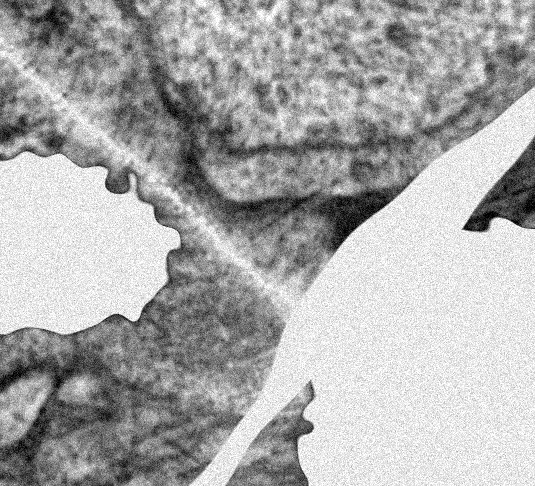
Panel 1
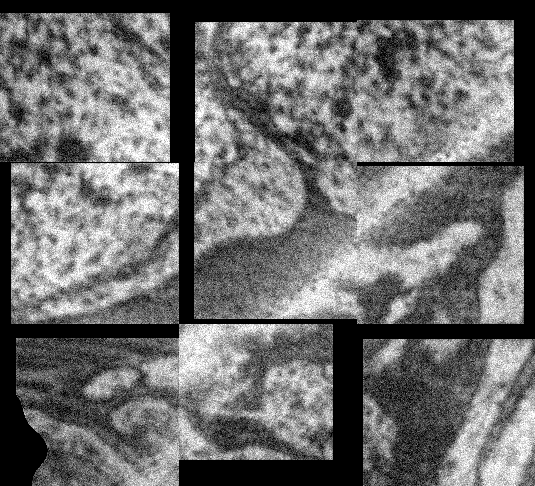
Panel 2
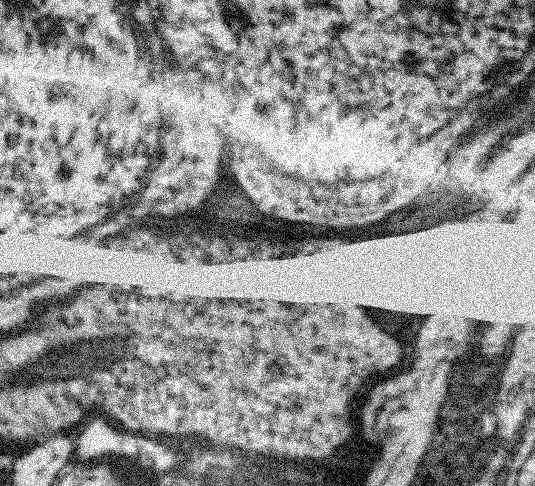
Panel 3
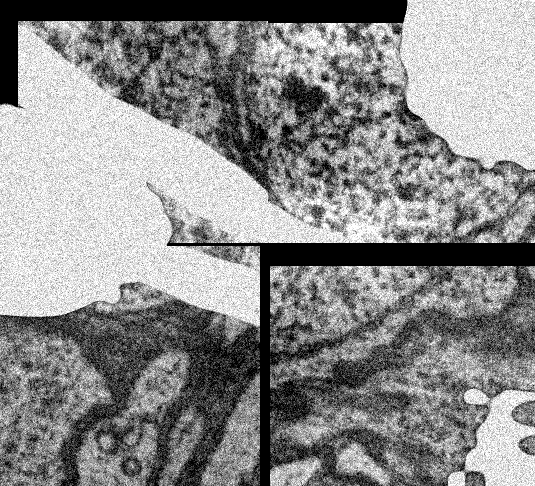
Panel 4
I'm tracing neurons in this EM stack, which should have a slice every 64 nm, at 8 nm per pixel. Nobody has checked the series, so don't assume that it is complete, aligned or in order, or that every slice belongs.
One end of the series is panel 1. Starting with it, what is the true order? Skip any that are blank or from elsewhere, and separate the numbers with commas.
1, 3, 4, 2

